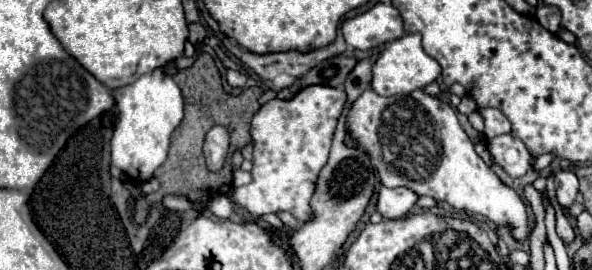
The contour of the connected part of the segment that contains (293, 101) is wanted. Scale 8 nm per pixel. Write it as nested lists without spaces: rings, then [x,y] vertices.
[[[312,84],[294,98],[274,98],[260,106],[252,118],[252,182],[234,188],[232,200],[260,218],[270,212],[290,212],[300,222],[312,220],[312,190],[316,178],[328,160],[338,116],[346,104],[346,92],[334,86]]]

